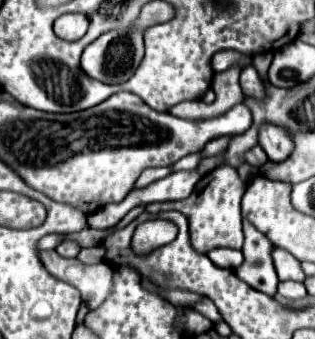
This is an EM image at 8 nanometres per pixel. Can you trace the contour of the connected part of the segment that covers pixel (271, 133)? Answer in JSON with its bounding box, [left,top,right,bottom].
[260,123,292,163]

